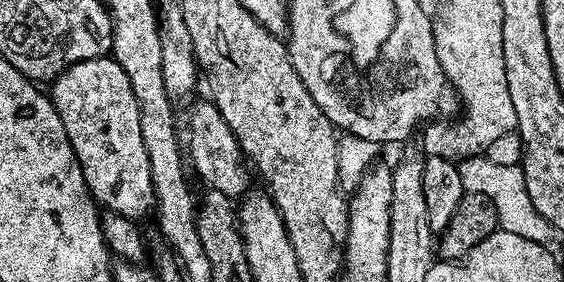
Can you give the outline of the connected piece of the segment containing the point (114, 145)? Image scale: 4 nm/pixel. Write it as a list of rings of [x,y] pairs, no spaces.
[[[112,57],[88,59],[71,65],[52,80],[51,98],[53,108],[59,113],[63,121],[63,129],[73,146],[74,156],[79,164],[81,175],[85,179],[85,186],[92,198],[106,212],[136,220],[145,210],[150,210],[155,199],[153,174],[149,164],[149,154],[141,136],[141,118],[139,105],[135,93],[131,89],[131,81],[127,73]]]

